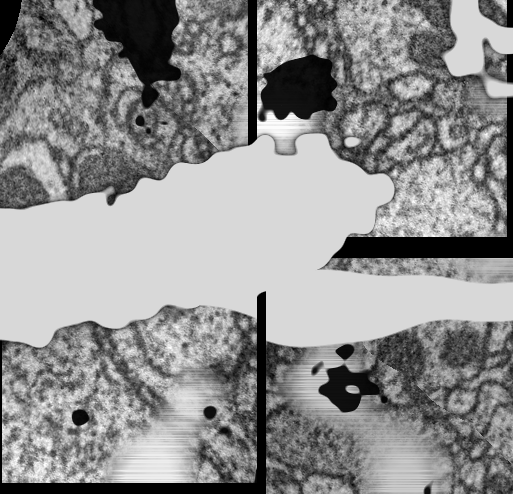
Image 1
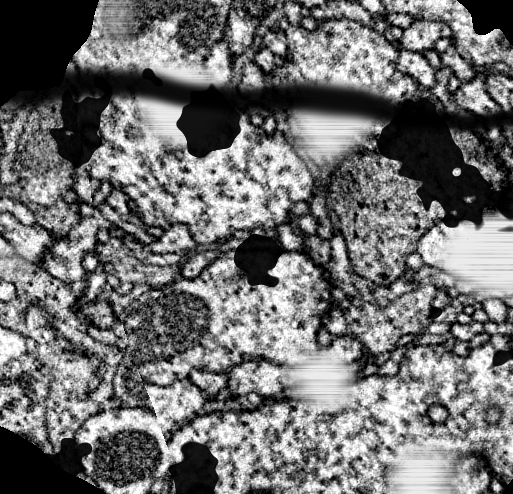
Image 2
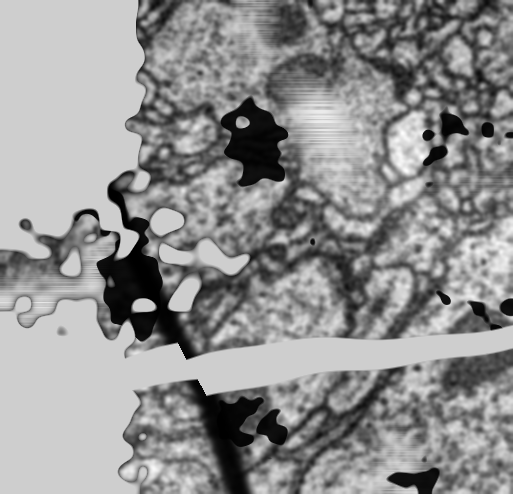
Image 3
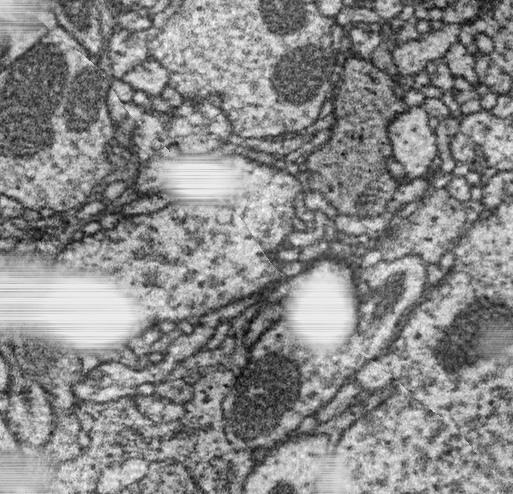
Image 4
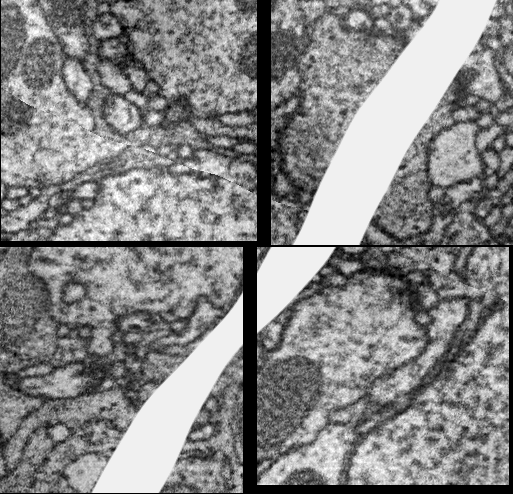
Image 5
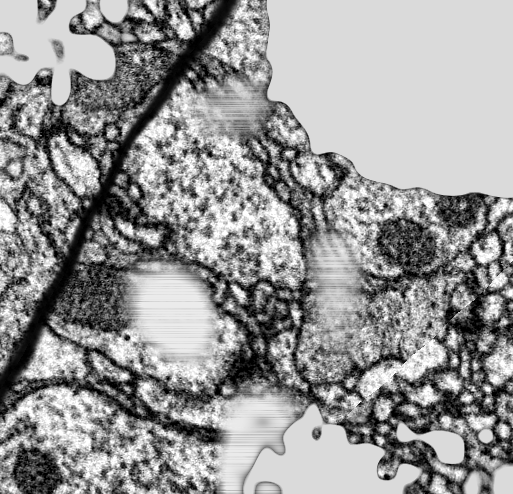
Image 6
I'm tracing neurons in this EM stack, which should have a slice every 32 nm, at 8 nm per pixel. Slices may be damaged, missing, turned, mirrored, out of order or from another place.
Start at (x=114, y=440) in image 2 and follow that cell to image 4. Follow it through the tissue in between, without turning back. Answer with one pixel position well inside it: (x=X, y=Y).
(x=274, y=490)

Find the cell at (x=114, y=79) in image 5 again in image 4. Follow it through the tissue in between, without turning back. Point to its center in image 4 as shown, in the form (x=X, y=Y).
(x=123, y=92)

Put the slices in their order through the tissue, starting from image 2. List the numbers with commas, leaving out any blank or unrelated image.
2, 5, 1, 6, 3, 4

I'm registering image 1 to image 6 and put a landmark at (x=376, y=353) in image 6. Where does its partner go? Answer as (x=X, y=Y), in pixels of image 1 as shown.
(x=338, y=466)

